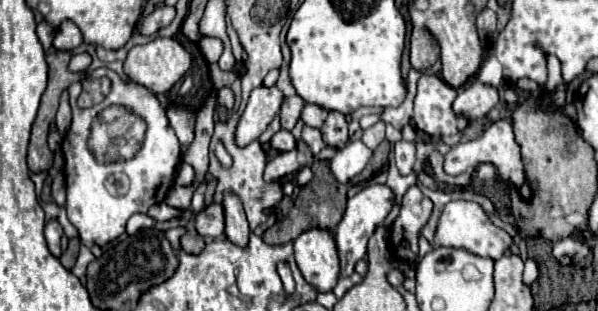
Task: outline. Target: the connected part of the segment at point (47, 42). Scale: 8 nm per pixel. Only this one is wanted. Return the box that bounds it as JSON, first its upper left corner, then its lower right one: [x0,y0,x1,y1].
[38,21,54,51]

